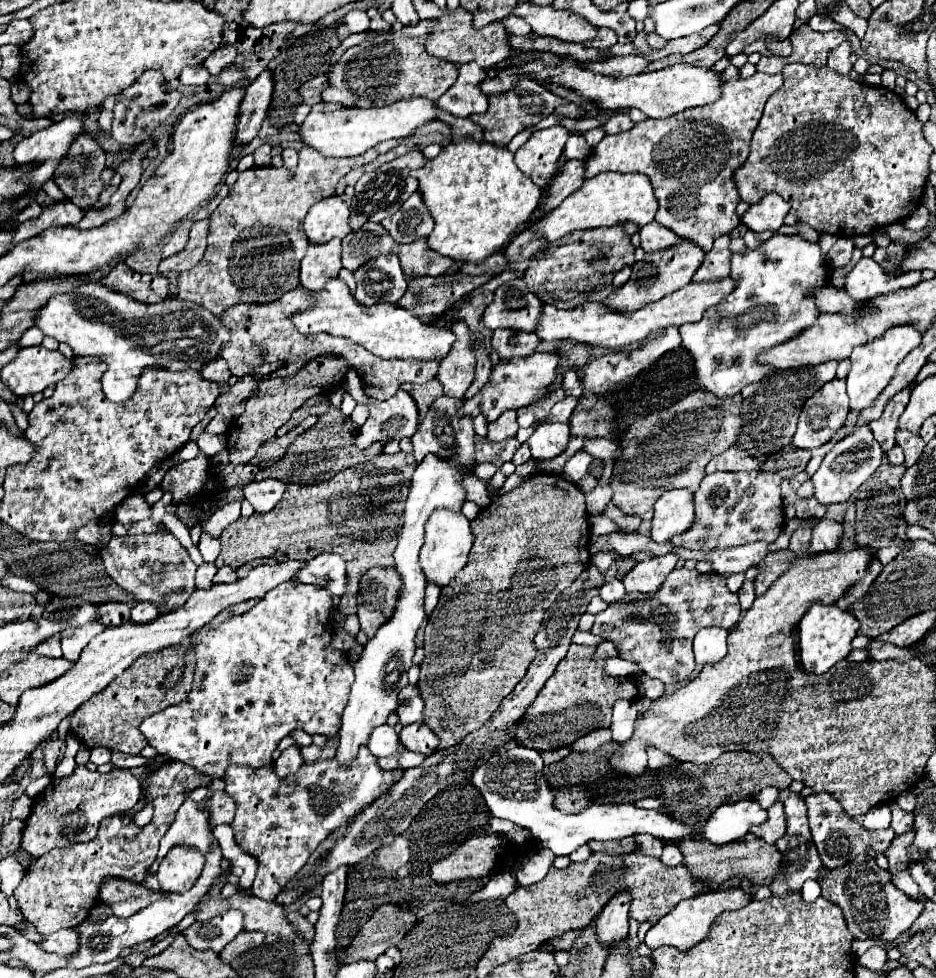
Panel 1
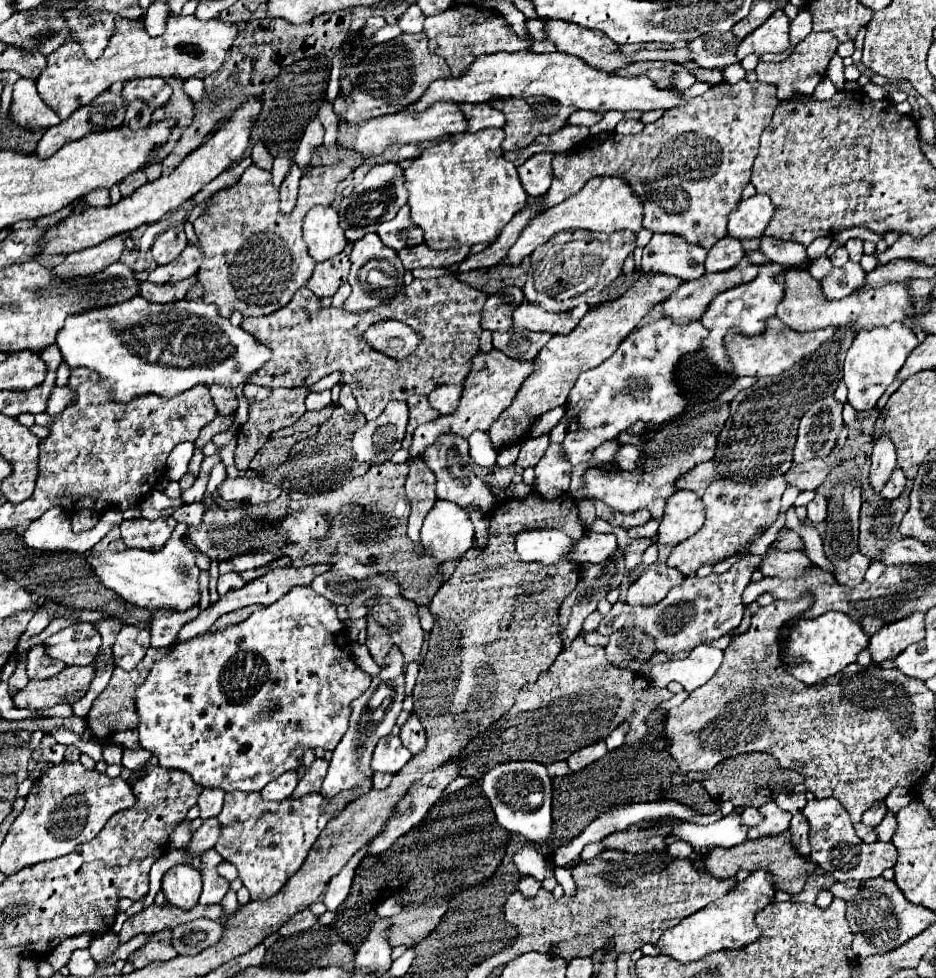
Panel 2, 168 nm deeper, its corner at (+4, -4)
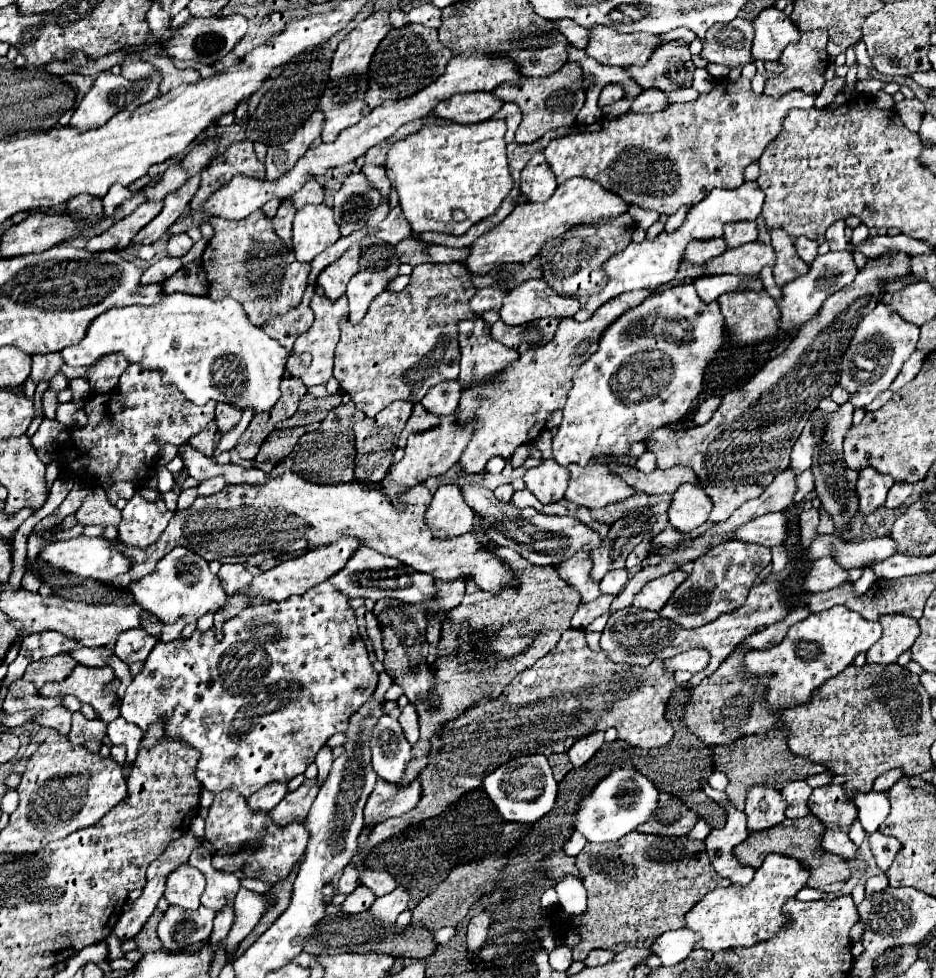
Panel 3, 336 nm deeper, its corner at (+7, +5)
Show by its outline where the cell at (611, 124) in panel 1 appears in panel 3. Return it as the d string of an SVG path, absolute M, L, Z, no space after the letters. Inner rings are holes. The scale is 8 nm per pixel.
M647 89L647 91L643 91L633 101L631 111L637 111L637 113L655 113L655 111L663 111L665 107L669 107L667 95L663 91L657 91L657 89Z

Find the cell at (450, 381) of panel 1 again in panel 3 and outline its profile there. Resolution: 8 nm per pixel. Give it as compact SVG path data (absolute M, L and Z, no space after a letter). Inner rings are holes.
M443 381L443 383L437 383L433 389L429 389L429 393L421 399L421 405L425 407L425 411L437 417L451 415L457 411L459 395L461 395L459 381Z

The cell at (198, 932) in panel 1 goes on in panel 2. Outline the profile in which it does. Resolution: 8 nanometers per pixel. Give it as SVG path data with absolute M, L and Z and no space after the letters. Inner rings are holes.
M200 918L196 922L188 922L172 930L172 942L178 954L192 956L206 950L208 946L218 944L222 934L224 934L224 928L218 922Z

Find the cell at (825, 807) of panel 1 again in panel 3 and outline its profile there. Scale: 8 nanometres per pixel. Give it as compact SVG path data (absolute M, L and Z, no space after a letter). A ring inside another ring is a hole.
M823 785L813 789L809 797L811 813L827 827L823 849L845 859L855 859L857 847L849 841L849 827L855 821L857 807L841 785Z

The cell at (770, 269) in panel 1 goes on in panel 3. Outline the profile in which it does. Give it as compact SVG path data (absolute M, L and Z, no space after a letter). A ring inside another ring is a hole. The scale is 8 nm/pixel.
M701 275L693 281L699 297L705 303L713 303L719 299L719 295L735 289L751 289L751 291L763 291L763 283L759 277L751 281L739 281L735 275Z

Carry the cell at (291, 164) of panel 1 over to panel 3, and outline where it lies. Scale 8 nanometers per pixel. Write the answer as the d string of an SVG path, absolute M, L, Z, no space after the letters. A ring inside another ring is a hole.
M285 199L277 211L277 215L273 217L273 229L279 235L279 239L291 247L291 221L295 217L295 207L289 203L289 199Z

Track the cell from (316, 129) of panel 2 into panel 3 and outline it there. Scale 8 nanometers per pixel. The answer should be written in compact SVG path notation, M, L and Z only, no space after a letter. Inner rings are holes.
M309 179L309 183L305 183L305 187L297 195L291 197L291 203L297 209L303 207L303 205L307 205L307 203L315 203L317 205L321 201L323 201L323 187L315 179Z

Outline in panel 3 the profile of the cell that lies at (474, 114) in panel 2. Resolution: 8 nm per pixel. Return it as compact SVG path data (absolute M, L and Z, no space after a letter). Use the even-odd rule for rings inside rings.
M505 103L503 107L501 107L501 111L497 111L495 113L495 119L503 119L503 121L507 121L507 133L505 133L505 139L507 139L507 143L511 143L513 141L513 137L515 137L515 131L517 131L517 127L519 127L519 123L521 123L521 109L515 105L515 103Z

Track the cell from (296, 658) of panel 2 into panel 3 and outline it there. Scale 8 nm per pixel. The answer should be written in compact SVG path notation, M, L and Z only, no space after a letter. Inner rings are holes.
M325 581L323 585L317 585L317 587L309 589L307 593L289 597L281 603L271 601L271 603L263 603L263 605L251 605L251 607L243 609L237 617L225 621L221 629L211 627L205 633L195 631L189 641L183 641L183 639L175 639L171 643L159 641L153 647L153 651L149 653L149 657L145 659L143 669L135 675L133 683L125 691L125 701L121 701L121 717L129 723L133 721L139 729L143 729L143 733L147 733L147 727L153 721L163 717L165 733L169 737L179 737L185 743L189 743L191 747L195 747L197 751L201 751L201 759L197 765L197 779L201 781L201 785L207 791L221 793L225 789L235 789L243 797L249 797L255 791L263 789L267 783L275 783L275 781L287 783L293 777L305 773L305 769L315 761L317 751L329 741L329 737L333 737L335 733L341 733L349 727L351 715L355 715L359 711L359 707L369 701L369 697L373 695L373 691L377 687L377 681L379 681L379 673L375 673L373 663L369 661L369 651L365 647L365 641L359 635L355 611L349 607L349 597L343 595L335 585Z

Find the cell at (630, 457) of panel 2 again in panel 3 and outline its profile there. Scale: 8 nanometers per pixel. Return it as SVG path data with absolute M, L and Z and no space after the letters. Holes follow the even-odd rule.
M647 451L645 455L641 455L639 459L637 459L637 465L635 465L639 471L643 471L643 473L651 473L653 469L657 469L657 459L655 459L655 455L651 453L651 451Z

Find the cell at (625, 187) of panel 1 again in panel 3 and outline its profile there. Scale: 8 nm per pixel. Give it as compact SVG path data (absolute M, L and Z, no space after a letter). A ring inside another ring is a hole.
M583 177L569 179L557 187L549 201L517 207L505 221L489 229L485 235L481 235L481 239L473 241L473 247L469 247L469 255L463 265L471 275L485 275L503 263L527 263L543 249L547 241L561 237L567 229L581 223L611 223L627 209L629 205L625 205L621 197L607 193L595 181L585 181Z

